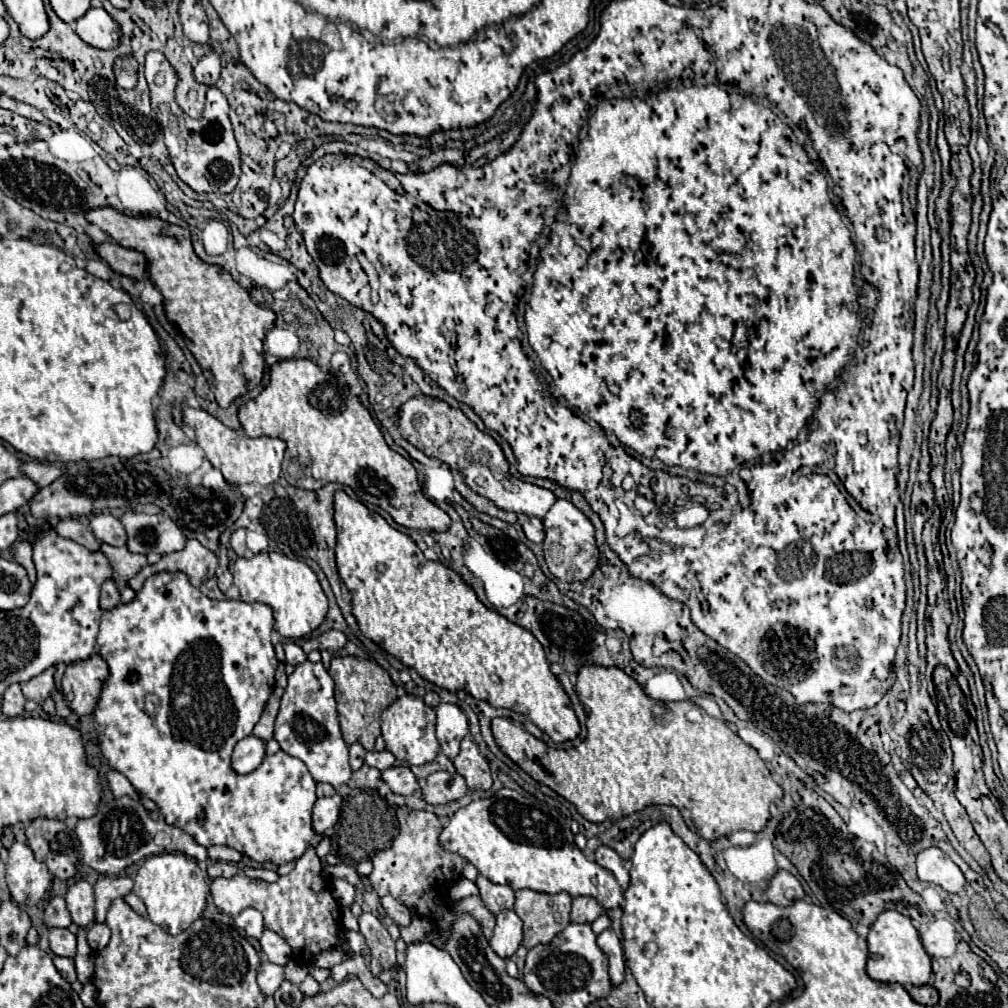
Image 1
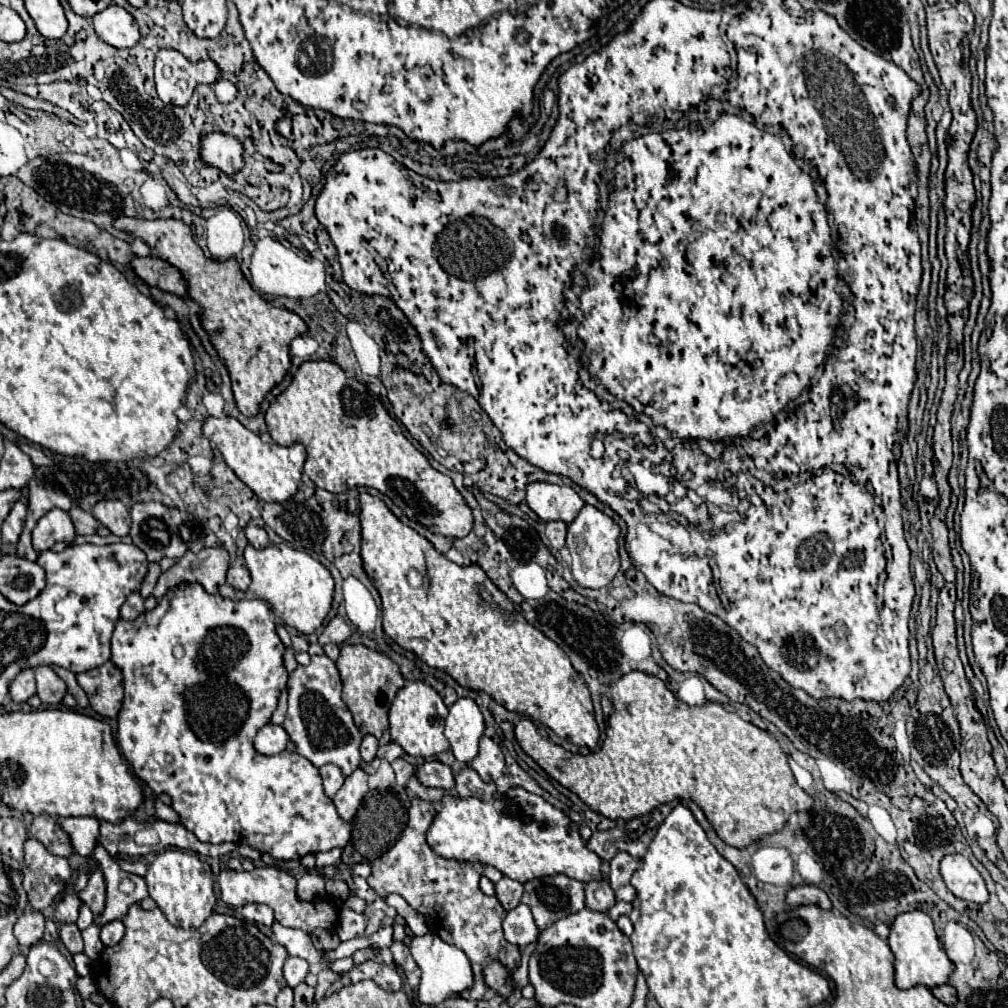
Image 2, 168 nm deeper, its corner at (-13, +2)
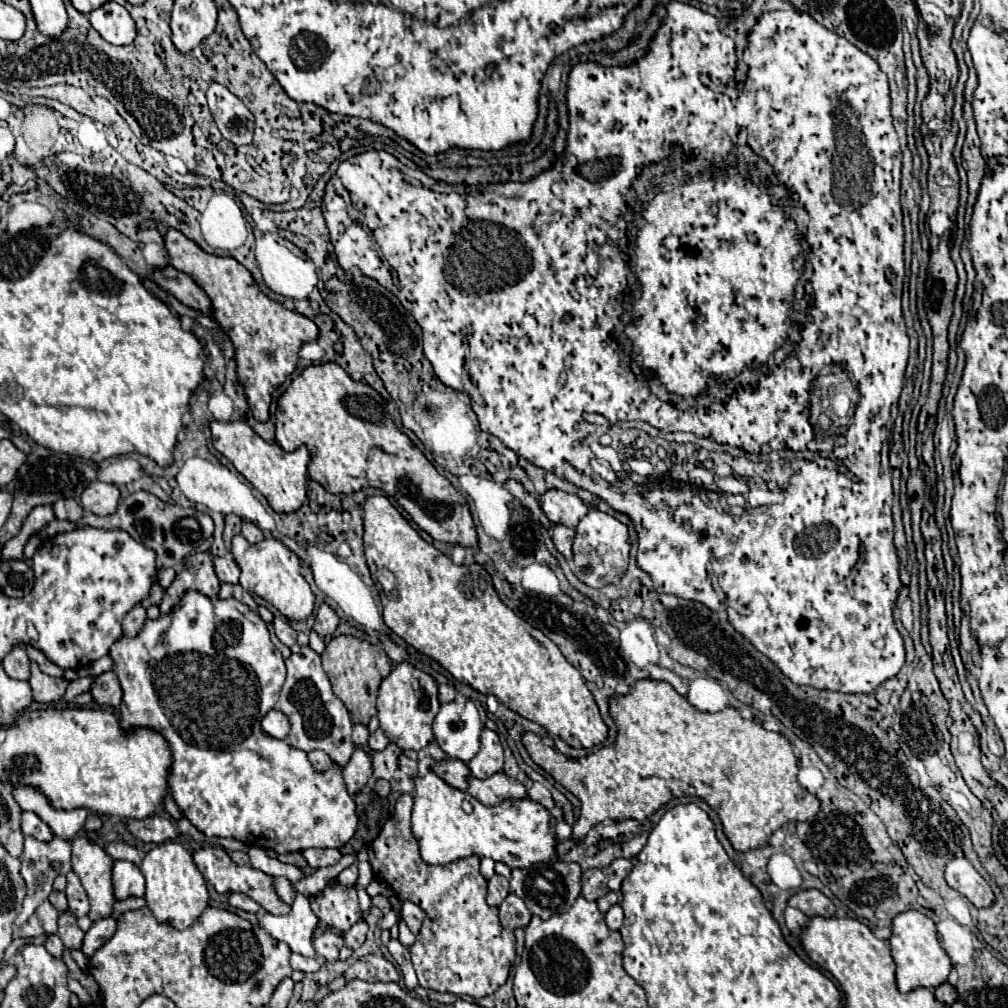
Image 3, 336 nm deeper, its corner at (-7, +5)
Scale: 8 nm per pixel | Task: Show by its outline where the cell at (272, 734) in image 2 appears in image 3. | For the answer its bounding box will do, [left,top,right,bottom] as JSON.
[261,709,289,739]

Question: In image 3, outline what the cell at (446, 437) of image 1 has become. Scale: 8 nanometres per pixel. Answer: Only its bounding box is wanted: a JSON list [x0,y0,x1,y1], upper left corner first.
[539,489,589,527]

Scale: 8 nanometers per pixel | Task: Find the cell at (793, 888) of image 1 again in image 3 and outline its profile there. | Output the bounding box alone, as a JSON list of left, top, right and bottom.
[789,889,835,917]

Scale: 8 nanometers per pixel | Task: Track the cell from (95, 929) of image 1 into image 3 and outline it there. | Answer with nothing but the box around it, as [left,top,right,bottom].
[81,917,117,957]

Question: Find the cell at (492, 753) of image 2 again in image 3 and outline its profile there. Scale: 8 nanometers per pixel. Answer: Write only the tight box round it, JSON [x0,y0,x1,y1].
[467,727,504,779]

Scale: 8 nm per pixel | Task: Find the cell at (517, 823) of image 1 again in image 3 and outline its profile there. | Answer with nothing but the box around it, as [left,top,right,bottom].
[411,771,557,867]

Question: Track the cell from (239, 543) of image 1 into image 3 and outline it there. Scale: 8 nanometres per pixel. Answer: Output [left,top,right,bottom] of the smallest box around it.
[243,521,263,543]

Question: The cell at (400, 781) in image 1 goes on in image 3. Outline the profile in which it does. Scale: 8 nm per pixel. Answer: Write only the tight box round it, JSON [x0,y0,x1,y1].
[433,759,471,791]

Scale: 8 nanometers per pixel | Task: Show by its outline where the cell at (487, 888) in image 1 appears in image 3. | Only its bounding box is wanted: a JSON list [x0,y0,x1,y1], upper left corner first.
[487,875,509,905]

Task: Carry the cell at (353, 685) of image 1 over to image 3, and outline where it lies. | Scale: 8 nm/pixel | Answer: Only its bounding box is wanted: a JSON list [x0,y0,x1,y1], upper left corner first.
[321,635,393,723]

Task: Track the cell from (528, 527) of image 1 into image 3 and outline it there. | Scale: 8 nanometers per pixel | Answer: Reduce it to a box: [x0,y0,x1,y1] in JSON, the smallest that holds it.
[553,525,575,561]

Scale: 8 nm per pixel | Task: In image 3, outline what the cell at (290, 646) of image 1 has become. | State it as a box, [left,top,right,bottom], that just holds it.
[273,613,297,647]

